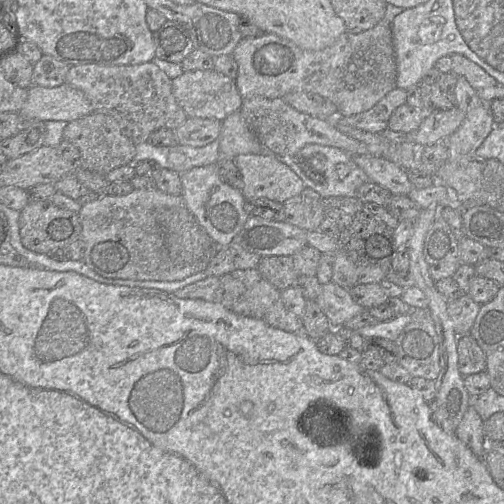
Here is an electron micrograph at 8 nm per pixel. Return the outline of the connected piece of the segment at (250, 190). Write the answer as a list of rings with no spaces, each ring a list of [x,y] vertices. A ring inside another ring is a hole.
[[[241,154],[233,159],[241,178],[244,198],[266,198],[283,203],[304,189],[295,172],[272,154]]]

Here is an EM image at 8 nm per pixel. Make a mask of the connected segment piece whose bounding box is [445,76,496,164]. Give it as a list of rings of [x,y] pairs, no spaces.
[[[463,76],[457,77],[454,97],[456,99],[456,106],[465,113],[465,117],[458,129],[445,140],[448,148],[448,157],[450,162],[467,164],[475,158],[477,148],[496,124],[490,109],[491,101],[479,97],[477,90]]]

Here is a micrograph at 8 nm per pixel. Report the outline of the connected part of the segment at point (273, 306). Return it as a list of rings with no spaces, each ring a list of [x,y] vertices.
[[[257,268],[234,269],[221,276],[207,276],[173,294],[182,299],[201,299],[217,303],[234,314],[262,320],[269,326],[286,332],[302,333],[302,318],[286,309],[281,299],[281,291],[264,279]]]

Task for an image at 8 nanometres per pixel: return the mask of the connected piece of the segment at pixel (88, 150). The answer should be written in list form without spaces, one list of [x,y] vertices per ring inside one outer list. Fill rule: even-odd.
[[[92,113],[68,122],[63,130],[63,139],[71,142],[80,151],[81,167],[101,175],[111,170],[134,164],[136,145],[121,131],[118,122],[103,113]]]

